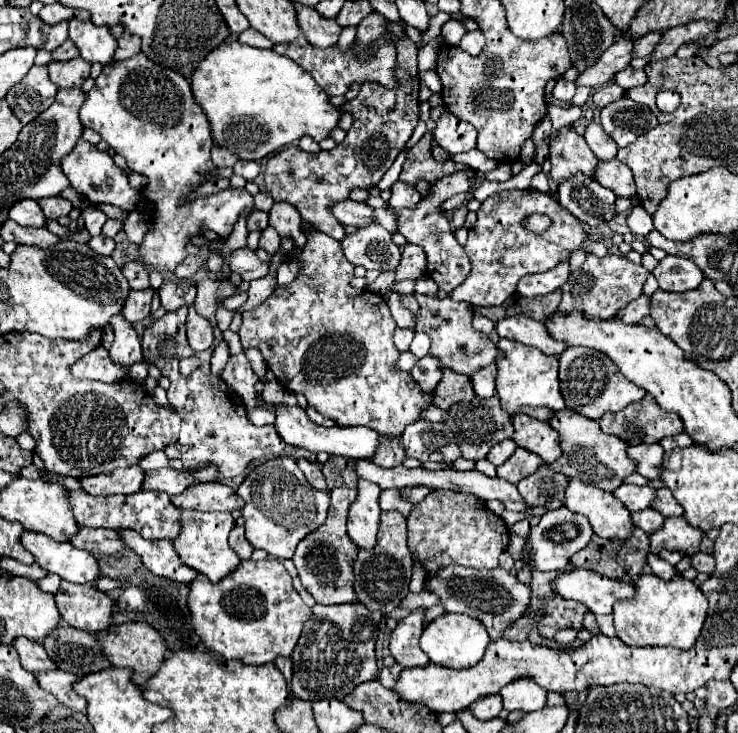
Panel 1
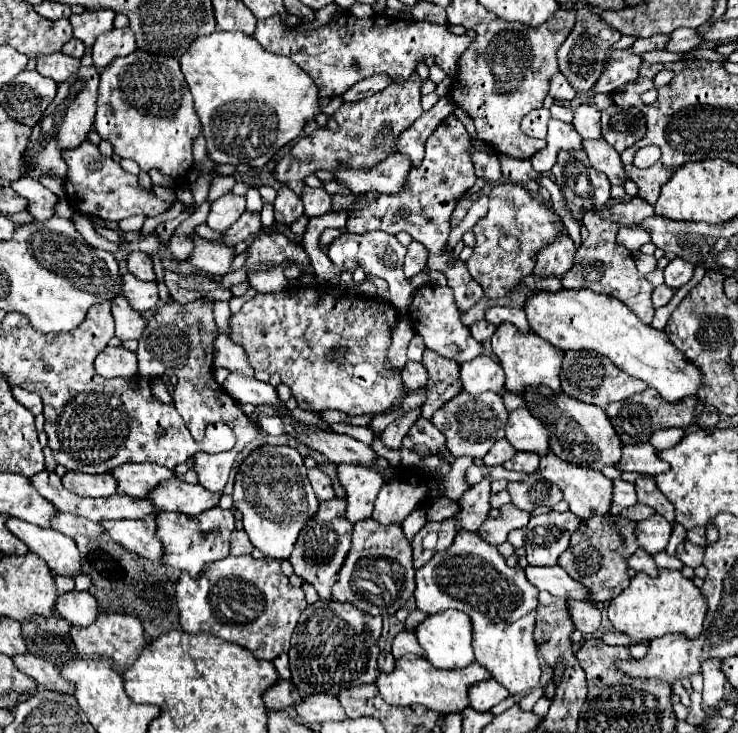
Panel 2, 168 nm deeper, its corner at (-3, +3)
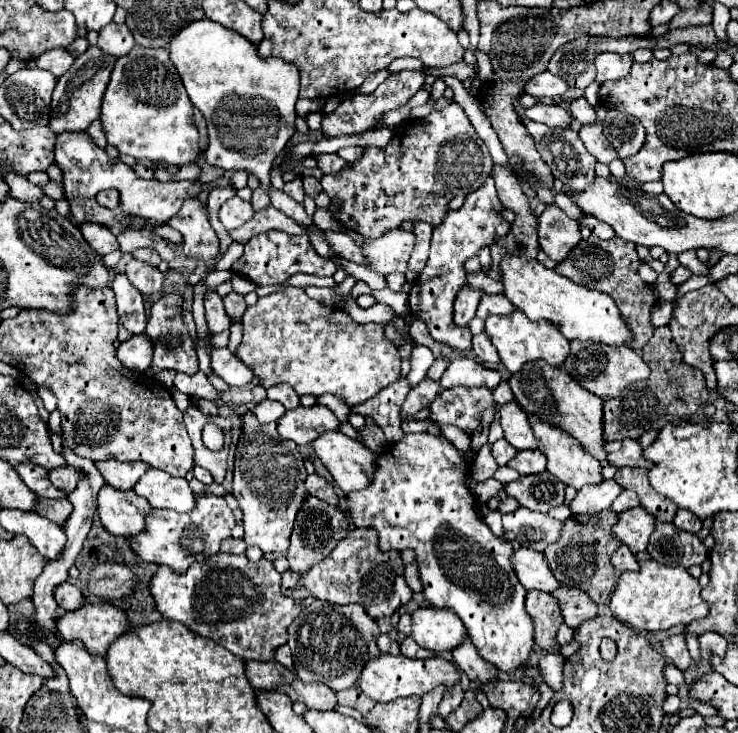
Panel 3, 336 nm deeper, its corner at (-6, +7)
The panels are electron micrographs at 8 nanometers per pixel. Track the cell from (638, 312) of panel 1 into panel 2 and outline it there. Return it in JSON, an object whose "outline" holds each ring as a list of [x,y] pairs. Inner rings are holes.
{"outline":[[[660,285],[660,287],[656,287],[654,293],[652,293],[654,307],[662,307],[662,305],[666,305],[666,303],[674,297],[674,293],[676,293],[676,289],[672,289],[672,287],[668,287],[668,285]]]}

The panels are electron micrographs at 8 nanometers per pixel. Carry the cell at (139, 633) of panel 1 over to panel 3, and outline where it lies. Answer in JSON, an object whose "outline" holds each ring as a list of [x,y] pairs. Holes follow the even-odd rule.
{"outline":[[[85,603],[75,613],[65,613],[57,621],[65,641],[81,641],[93,655],[105,657],[111,643],[127,633],[127,613],[111,603]]]}

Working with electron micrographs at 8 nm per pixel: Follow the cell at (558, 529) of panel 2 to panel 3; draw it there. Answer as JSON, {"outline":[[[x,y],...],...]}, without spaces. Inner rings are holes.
{"outline":[[[517,509],[503,515],[503,527],[513,531],[517,541],[535,551],[543,551],[547,545],[555,543],[561,537],[565,521],[557,521],[547,513],[535,513],[531,509]]]}

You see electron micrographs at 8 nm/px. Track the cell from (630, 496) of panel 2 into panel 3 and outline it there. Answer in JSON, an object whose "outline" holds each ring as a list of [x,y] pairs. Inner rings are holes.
{"outline":[[[607,479],[599,485],[591,485],[587,489],[581,489],[569,507],[575,515],[599,513],[603,509],[609,509],[621,491],[623,491],[623,487],[615,479]]]}

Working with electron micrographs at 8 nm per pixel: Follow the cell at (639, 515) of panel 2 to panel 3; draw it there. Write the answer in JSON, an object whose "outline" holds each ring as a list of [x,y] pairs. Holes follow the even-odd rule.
{"outline":[[[625,489],[625,491],[619,495],[619,499],[611,505],[611,509],[613,509],[613,511],[617,511],[617,513],[623,513],[623,511],[633,509],[633,507],[639,507],[639,505],[641,505],[641,503],[639,503],[637,493],[635,493],[635,491]]]}

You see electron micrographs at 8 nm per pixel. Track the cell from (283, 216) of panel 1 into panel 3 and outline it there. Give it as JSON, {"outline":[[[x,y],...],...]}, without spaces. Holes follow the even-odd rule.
{"outline":[[[297,177],[297,179],[293,179],[293,181],[289,181],[289,183],[285,183],[283,191],[285,191],[291,199],[295,199],[297,203],[303,203],[305,193],[303,193],[303,185],[301,185],[301,179],[299,179],[299,177]]]}

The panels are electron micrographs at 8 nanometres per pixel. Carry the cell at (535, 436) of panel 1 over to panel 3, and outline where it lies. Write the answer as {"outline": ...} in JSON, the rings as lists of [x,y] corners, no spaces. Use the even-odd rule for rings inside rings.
{"outline":[[[517,401],[505,403],[499,409],[501,427],[505,431],[505,439],[515,449],[537,449],[537,439],[533,437],[533,429],[527,413],[519,407]]]}

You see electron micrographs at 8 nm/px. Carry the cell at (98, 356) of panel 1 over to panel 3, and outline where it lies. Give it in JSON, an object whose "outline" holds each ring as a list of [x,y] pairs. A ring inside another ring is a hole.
{"outline":[[[145,333],[133,335],[129,341],[117,347],[117,359],[129,371],[147,371],[147,365],[151,365],[151,353],[151,341],[147,341]]]}

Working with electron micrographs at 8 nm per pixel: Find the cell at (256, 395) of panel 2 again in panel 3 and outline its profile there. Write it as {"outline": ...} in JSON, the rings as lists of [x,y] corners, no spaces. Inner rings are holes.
{"outline":[[[227,347],[211,351],[211,367],[225,383],[233,387],[245,387],[253,381],[251,367],[247,367],[239,357],[235,357]]]}

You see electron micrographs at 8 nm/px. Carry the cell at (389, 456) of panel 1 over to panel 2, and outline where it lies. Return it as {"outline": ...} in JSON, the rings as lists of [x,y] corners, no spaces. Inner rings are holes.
{"outline":[[[416,407],[416,409],[408,411],[408,413],[404,413],[400,419],[396,419],[394,423],[390,423],[390,425],[384,429],[384,433],[380,435],[382,443],[384,443],[386,447],[400,449],[404,435],[408,433],[408,429],[410,429],[418,419],[420,419],[420,407]]]}

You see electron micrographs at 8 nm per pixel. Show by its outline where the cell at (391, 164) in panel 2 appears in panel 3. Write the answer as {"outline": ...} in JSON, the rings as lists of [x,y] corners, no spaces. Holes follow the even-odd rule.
{"outline":[[[329,153],[329,155],[317,155],[317,167],[327,175],[327,173],[337,173],[349,167],[349,163],[341,159],[337,153]]]}

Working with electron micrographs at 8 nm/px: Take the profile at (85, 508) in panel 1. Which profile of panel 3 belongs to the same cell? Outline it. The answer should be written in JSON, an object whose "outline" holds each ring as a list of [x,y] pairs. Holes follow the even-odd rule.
{"outline":[[[23,463],[23,465],[15,465],[15,471],[19,473],[19,477],[25,481],[25,485],[37,493],[39,497],[47,497],[47,499],[65,499],[67,493],[63,493],[61,489],[57,489],[51,481],[49,481],[49,473],[47,469],[39,467],[39,465],[31,465],[31,463]]]}

